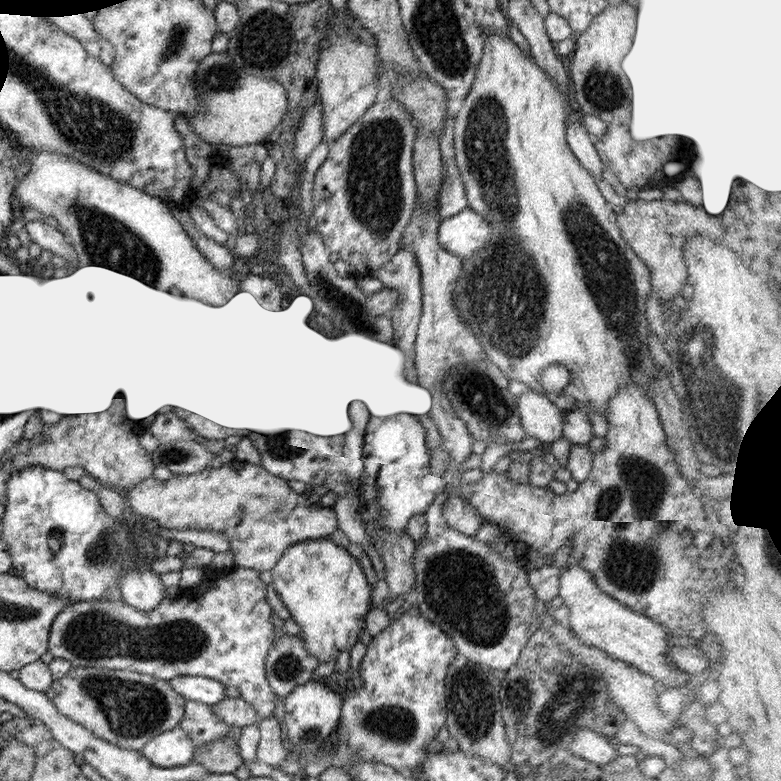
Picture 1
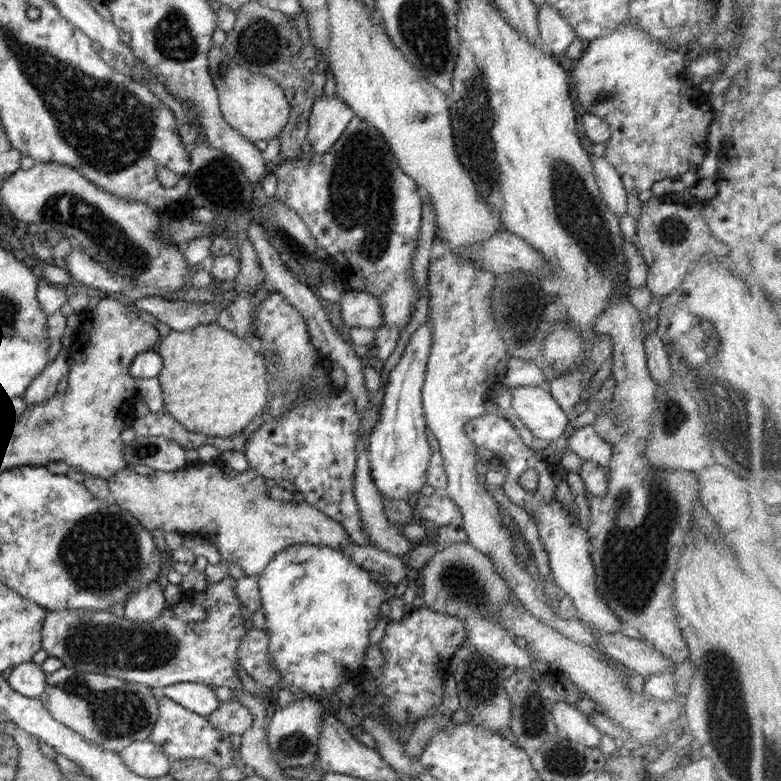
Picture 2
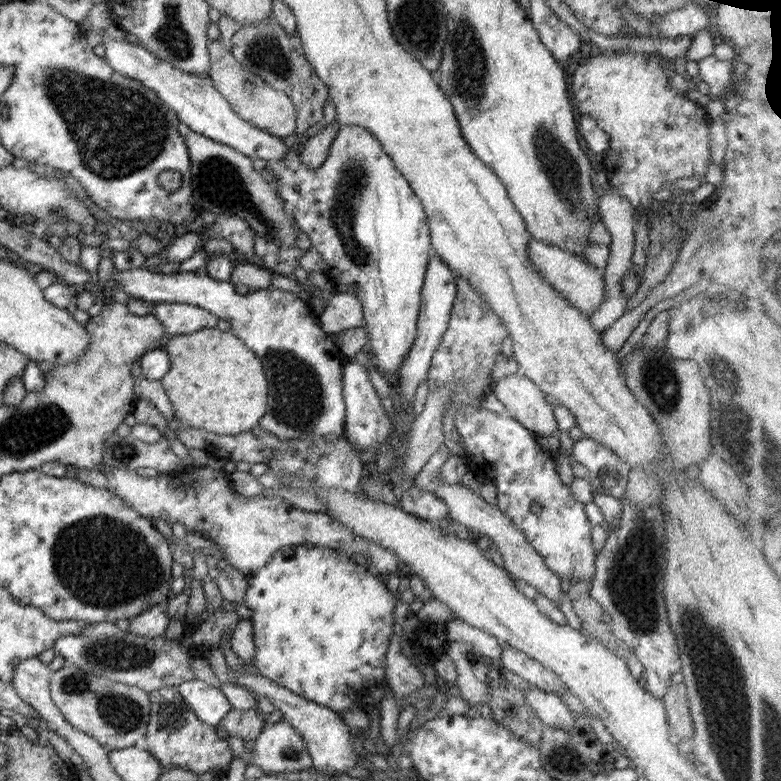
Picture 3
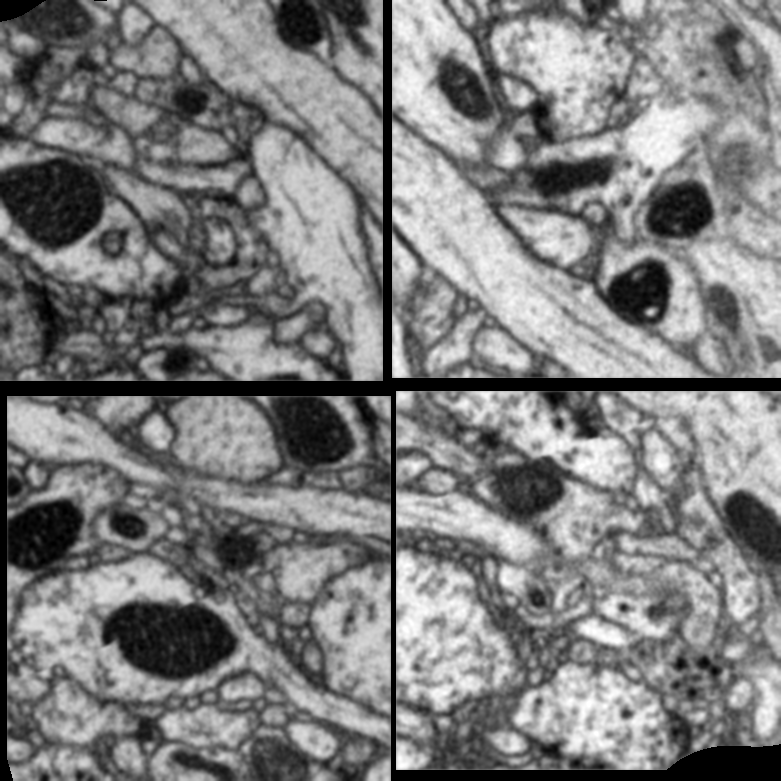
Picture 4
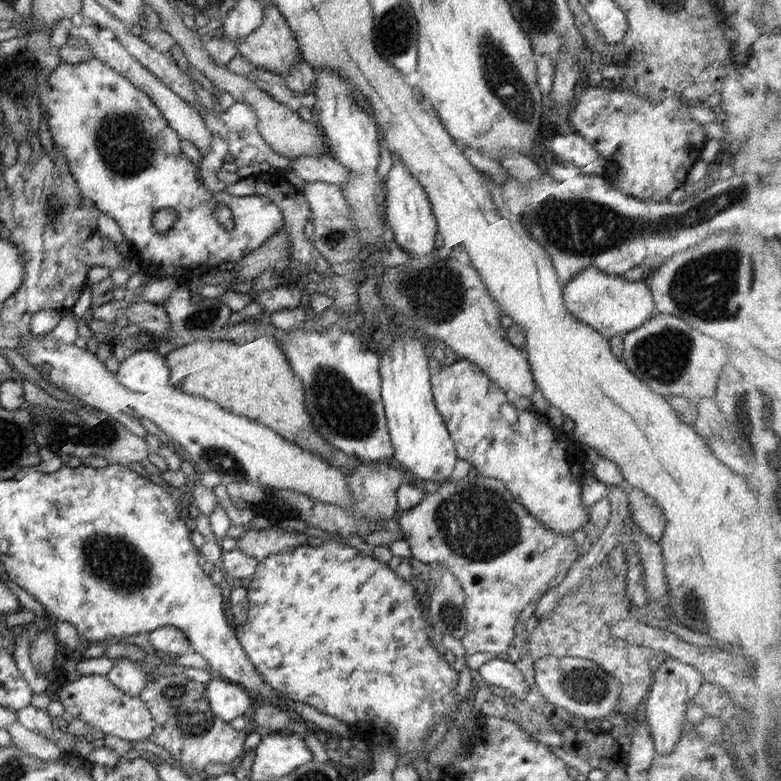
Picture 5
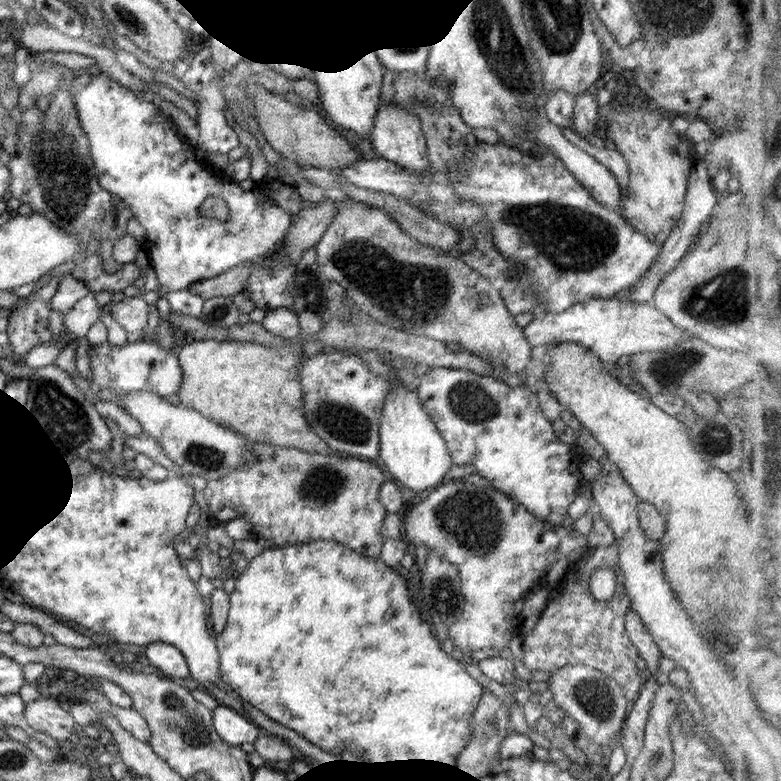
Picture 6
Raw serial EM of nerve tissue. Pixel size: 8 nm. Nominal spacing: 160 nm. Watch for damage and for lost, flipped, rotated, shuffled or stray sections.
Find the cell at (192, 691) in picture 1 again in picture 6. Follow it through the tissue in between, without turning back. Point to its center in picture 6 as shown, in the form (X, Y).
(232, 727)

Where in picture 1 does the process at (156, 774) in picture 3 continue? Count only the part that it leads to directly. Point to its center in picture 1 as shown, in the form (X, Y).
(174, 749)

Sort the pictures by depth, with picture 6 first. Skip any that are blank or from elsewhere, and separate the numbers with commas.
6, 5, 4, 3, 2, 1

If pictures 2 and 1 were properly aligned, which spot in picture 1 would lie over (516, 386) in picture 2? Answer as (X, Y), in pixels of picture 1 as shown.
(509, 381)

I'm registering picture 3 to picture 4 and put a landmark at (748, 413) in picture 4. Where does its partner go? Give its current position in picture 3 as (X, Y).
(715, 514)

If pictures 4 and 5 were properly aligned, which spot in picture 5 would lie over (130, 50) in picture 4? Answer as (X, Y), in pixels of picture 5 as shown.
(236, 16)

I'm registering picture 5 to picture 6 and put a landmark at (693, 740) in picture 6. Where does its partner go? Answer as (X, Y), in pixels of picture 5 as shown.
(713, 729)

